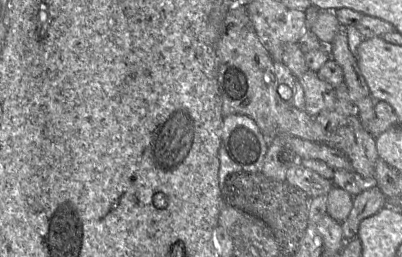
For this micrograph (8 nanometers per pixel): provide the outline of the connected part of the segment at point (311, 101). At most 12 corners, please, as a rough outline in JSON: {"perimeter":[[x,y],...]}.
{"perimeter":[[306,71],[297,81],[305,111],[316,117],[333,109],[335,87]]}

